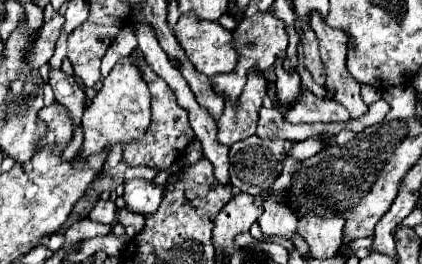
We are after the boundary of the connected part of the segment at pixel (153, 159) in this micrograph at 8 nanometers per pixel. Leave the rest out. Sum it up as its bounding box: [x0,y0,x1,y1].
[123,60,195,170]

